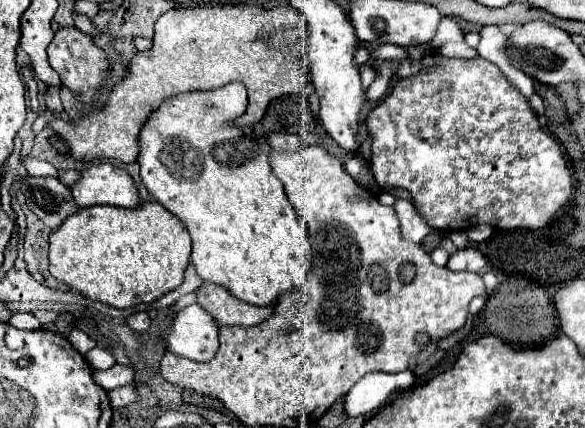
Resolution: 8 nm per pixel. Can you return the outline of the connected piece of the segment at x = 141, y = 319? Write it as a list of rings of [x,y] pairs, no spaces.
[[[139,311],[139,313],[133,313],[129,319],[127,319],[129,327],[135,329],[135,331],[147,331],[151,327],[151,317],[145,313],[145,311]]]

